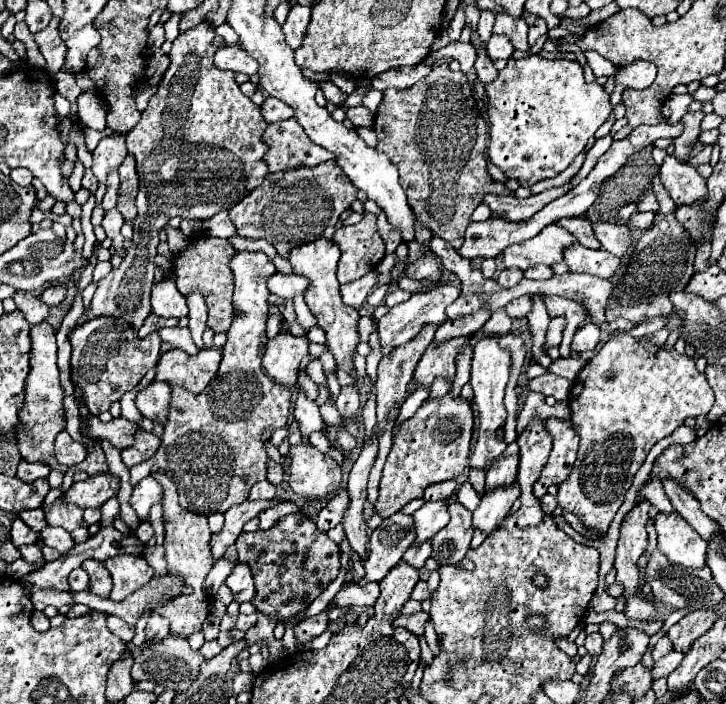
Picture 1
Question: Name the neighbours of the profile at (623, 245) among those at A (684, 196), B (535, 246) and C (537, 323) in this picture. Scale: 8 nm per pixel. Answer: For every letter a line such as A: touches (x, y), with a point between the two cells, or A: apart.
A: apart
B: apart
C: apart

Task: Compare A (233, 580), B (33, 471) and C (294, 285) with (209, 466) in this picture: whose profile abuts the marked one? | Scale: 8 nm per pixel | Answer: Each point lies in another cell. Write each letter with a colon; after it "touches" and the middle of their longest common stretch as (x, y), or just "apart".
A: apart
B: apart
C: touches (266, 282)

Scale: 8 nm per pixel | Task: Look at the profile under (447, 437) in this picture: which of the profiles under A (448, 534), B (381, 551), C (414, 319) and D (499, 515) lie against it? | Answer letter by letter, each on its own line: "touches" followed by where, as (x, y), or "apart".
A: apart
B: touches (392, 514)
C: apart
D: apart

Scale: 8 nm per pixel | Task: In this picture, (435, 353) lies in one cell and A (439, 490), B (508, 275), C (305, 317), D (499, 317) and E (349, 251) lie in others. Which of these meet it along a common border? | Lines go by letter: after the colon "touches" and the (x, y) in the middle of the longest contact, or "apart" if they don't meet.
A: apart
B: apart
C: apart
D: apart
E: apart

